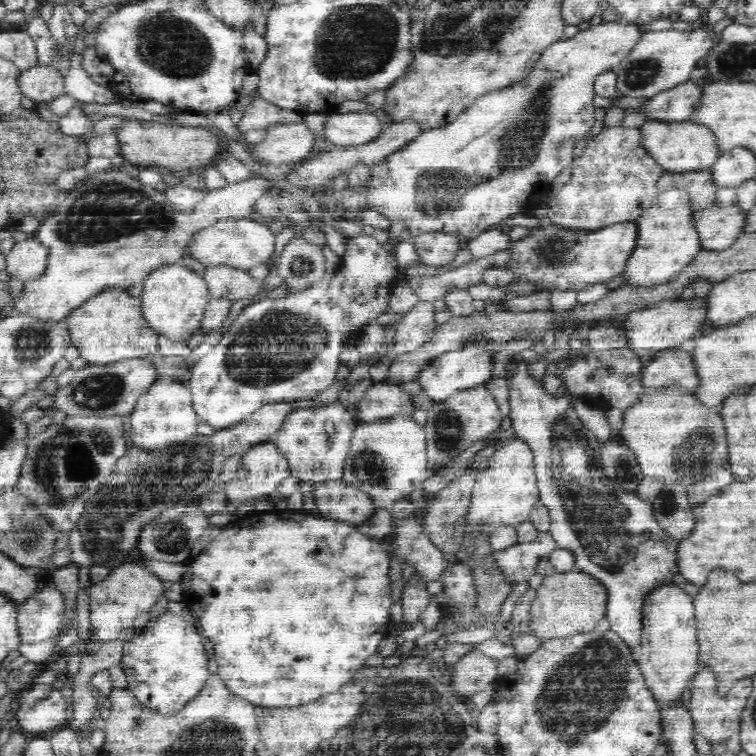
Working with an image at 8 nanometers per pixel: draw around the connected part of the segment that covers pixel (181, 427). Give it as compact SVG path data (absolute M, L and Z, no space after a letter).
M161 379L138 396L130 412L130 440L140 452L166 452L197 435L200 420L193 409L193 396L189 387L178 381Z

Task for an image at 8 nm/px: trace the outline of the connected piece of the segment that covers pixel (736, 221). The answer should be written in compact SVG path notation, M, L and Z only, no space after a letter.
M737 201L731 206L724 207L714 204L712 207L696 210L693 214L703 248L715 251L730 248L737 241L738 236L744 232L748 218L748 208L742 208L741 204L737 204Z

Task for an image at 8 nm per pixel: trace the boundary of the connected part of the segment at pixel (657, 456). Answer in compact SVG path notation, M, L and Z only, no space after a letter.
M662 386L647 388L640 400L625 412L623 428L617 431L617 437L637 454L644 475L657 476L660 480L680 483L685 487L703 481L708 474L714 474L718 468L728 466L728 440L724 420L720 416L722 402L708 408L697 393L681 386Z

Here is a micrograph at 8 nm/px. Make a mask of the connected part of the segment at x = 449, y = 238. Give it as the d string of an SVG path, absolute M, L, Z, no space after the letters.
M443 230L426 231L415 237L414 243L420 255L420 262L435 267L450 262L460 248L460 240L456 233Z

